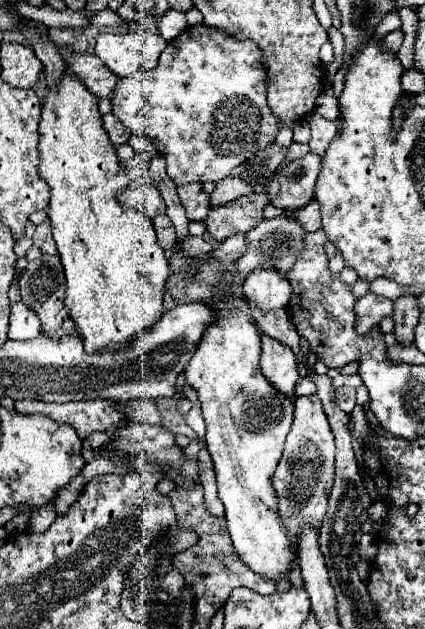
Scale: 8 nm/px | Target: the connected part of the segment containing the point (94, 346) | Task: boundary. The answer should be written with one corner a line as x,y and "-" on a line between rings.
66,68
64,72
66,76
62,78
62,82
48,90
48,96
46,96
46,102
42,104
42,118
40,118
40,144
38,144
38,150
40,150
40,176
48,182
50,186
50,208
48,208
48,218
50,218
50,224
52,224
52,234
54,234
54,240
56,240
56,246
58,246
58,254
60,254
60,260
62,260
62,266
64,266
64,274
66,274
66,310
68,310
68,316
72,316
74,320
74,326
76,326
76,332
78,336
82,336
82,342
84,342
84,348
86,352
104,352
110,344
118,344
118,346
126,346
130,344
130,340
134,340
134,334
146,330
146,328
152,328
158,318
162,316
162,298
164,298
164,292
166,292
166,282
168,282
168,276
170,276
170,266
168,266
168,260
164,256
164,250
160,248
160,244
156,242
156,232
154,232
154,226
152,226
152,218
148,218
146,214
142,212
136,212
132,208
124,208
118,204
116,200
116,192
120,188
126,188
126,186
140,186
142,184
142,176
136,176
134,172
126,170
118,158
116,158
116,148
110,144
108,140
108,134
104,132
102,128
102,114
98,112
98,98
94,94
90,94
86,90
86,86

